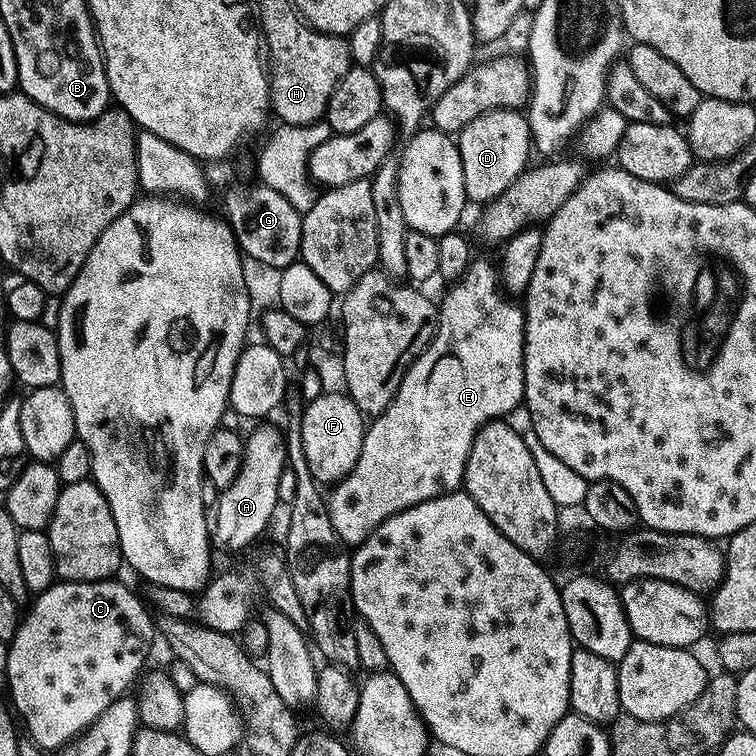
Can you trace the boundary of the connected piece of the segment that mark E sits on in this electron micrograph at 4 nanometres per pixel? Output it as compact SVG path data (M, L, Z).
M473 259L468 269L464 272L459 280L451 285L452 288L441 299L438 304L438 323L436 326L436 334L432 337L432 341L428 343L427 348L413 360L409 368L405 368L404 377L398 386L396 395L392 397L391 404L388 405L386 411L380 413L367 425L364 441L362 442L362 450L358 462L352 467L349 476L345 476L339 484L331 489L332 497L328 496L326 500L326 511L328 514L328 523L334 529L337 537L344 536L344 540L351 546L358 546L361 541L373 532L378 526L382 526L382 522L386 522L386 518L390 518L394 514L398 514L407 508L418 506L422 502L432 500L435 496L442 496L449 492L455 492L463 485L464 471L467 466L467 458L471 452L472 443L475 441L476 435L480 432L485 424L492 421L499 421L504 416L504 408L521 407L522 404L522 308L519 303L504 304L504 296L496 289L496 283L501 283L502 276L498 271L497 265L492 264L488 260Z

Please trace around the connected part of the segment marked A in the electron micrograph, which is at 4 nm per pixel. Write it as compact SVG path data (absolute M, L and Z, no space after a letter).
M278 427L276 428L268 428L266 430L258 431L254 436L248 436L247 439L244 441L244 461L242 462L242 466L240 467L240 473L236 476L236 480L233 481L230 487L223 489L219 493L220 501L216 504L216 520L214 516L214 523L211 525L210 528L210 540L213 545L216 544L218 547L221 548L224 552L236 552L239 548L244 548L247 544L252 544L255 542L256 539L259 538L260 535L263 534L264 531L268 528L268 523L272 520L272 515L275 514L276 508L278 509L278 505L280 504L280 495L278 494L278 482L282 478L282 470L286 466L286 461L288 459L288 449L285 448L285 433L281 431Z

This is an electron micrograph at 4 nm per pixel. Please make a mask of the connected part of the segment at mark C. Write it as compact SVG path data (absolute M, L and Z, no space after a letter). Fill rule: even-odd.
M115 579L107 580L77 580L75 582L56 582L45 592L39 593L31 601L32 609L23 613L20 628L14 634L14 638L7 645L8 648L8 692L12 695L11 707L15 715L24 719L28 732L32 735L31 743L41 750L54 748L60 750L69 742L75 741L77 737L88 731L97 719L110 705L125 695L124 692L141 675L140 667L148 656L148 647L152 644L152 616L144 609L142 601L136 597L137 593L131 588L117 584Z

